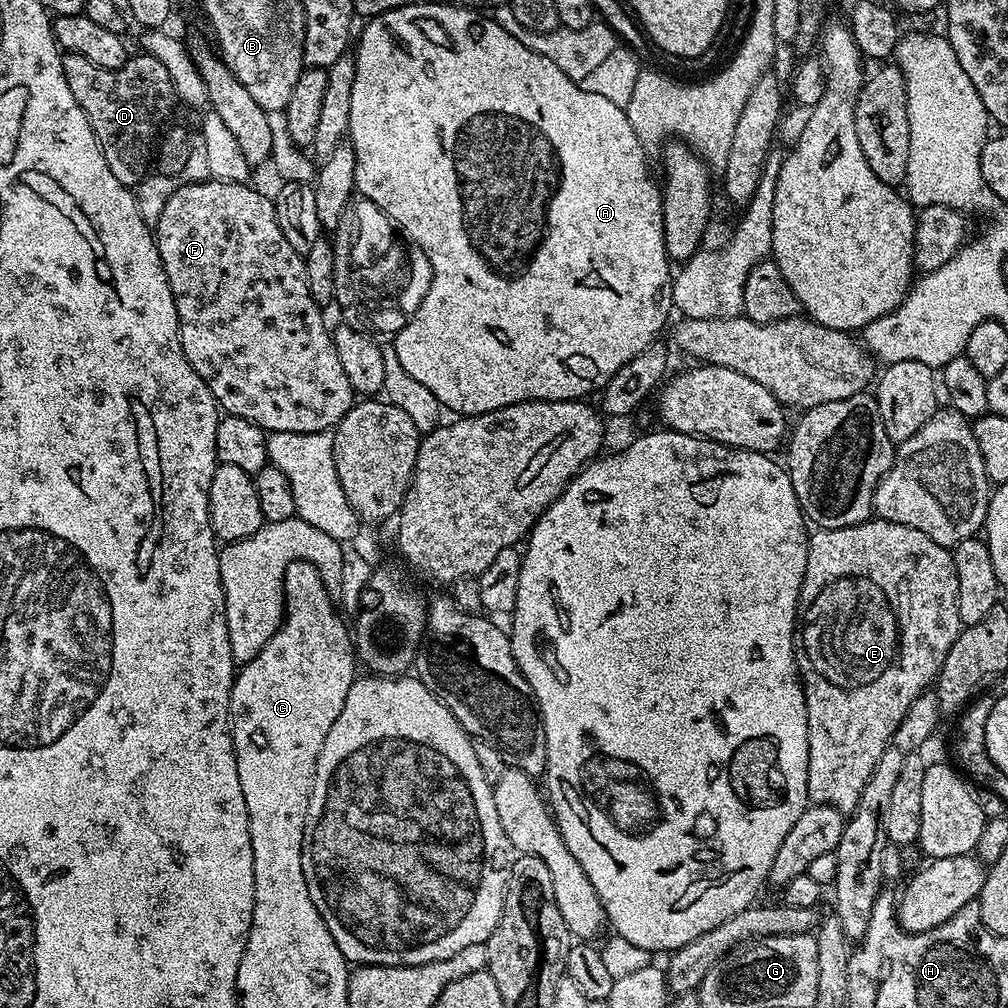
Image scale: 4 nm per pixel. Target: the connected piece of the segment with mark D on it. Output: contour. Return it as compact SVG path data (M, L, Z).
M64 52L60 61L62 62L62 74L66 74L66 86L70 86L70 94L74 94L74 102L78 102L78 106L82 106L86 114L94 130L94 138L106 158L106 166L110 166L114 178L118 178L122 186L135 189L136 185L141 184L145 176L149 175L154 164L154 153L158 147L162 129L169 123L167 120L172 107L178 104L176 86L170 78L170 70L166 70L162 62L152 60L150 64L152 80L119 80L121 77L117 73L106 70L102 66L94 66L94 62L90 62L90 58L86 58L83 54Z

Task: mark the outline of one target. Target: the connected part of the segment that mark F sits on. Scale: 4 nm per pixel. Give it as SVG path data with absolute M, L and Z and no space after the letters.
M209 178L181 183L166 198L166 206L162 206L162 214L154 222L154 235L158 254L162 258L162 266L166 270L166 278L170 282L172 297L180 319L180 341L184 357L194 366L198 378L206 382L210 394L217 405L227 415L241 416L264 429L265 433L274 432L326 432L335 429L339 420L351 410L354 403L354 393L350 386L350 378L346 378L346 370L342 370L342 362L338 358L338 350L332 341L330 328L324 325L321 305L314 302L308 289L308 279L304 269L304 257L286 242L286 234L278 226L276 206L260 192L248 188L247 183L236 183Z

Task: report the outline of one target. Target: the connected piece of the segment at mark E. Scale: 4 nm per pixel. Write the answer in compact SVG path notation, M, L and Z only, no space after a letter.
M869 518L862 521L861 524L855 524L854 526L846 526L845 528L822 528L813 531L811 535L809 535L806 574L802 578L800 607L798 609L798 667L800 669L800 678L804 685L804 697L806 698L806 718L808 719L808 799L812 804L829 804L831 808L837 808L839 812L845 814L850 814L856 809L858 802L862 798L862 786L866 786L870 774L874 774L874 766L878 762L878 758L882 758L886 746L892 742L894 730L898 730L902 718L906 718L906 710L910 710L914 698L918 698L925 690L933 687L936 677L940 675L942 662L946 658L950 646L954 646L954 642L960 636L961 631L962 625L958 618L958 574L954 566L954 558L949 549L943 548L938 542L934 542L934 538L926 538L926 534L922 534L922 530L914 530L914 526L902 526L898 522Z

